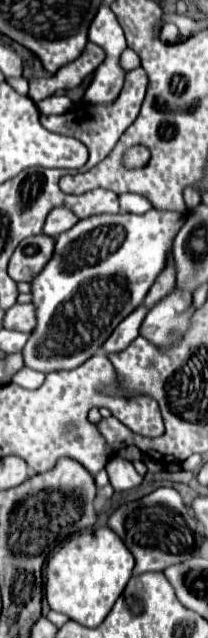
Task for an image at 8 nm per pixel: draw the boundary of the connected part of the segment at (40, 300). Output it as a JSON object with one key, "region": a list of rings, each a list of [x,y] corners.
{"region":[[[151,209],[143,215],[93,215],[89,219],[81,219],[73,229],[61,233],[55,239],[55,253],[51,255],[49,263],[31,281],[31,303],[37,311],[37,323],[31,331],[29,343],[25,343],[21,351],[25,367],[51,373],[79,367],[91,359],[91,355],[103,347],[105,339],[109,339],[113,329],[143,303],[149,287],[165,269],[167,255],[171,253],[173,239],[183,225],[183,219],[185,213],[157,209]]]}

